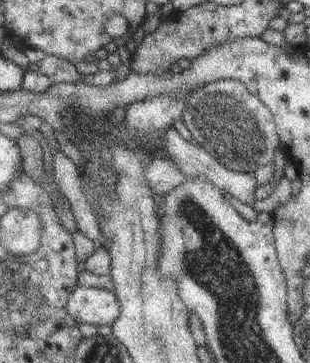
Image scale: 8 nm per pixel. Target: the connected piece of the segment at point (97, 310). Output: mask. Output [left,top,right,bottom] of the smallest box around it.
[66,287,121,325]

